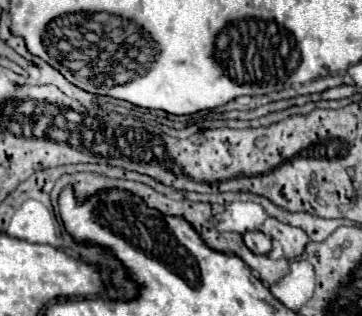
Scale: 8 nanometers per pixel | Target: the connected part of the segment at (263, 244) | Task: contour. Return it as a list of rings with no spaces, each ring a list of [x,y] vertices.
[[[258,230],[246,232],[246,234],[244,234],[244,242],[246,242],[246,246],[248,246],[254,254],[268,254],[270,248],[272,248],[270,238],[268,238],[266,234],[258,232]]]

